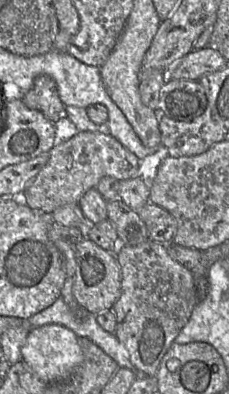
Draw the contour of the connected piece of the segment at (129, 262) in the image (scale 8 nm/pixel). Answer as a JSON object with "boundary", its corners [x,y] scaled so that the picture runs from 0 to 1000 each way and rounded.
{"boundary":[[[668,609],[594,624],[520,622],[489,642],[528,683],[528,749],[489,782],[511,817],[502,850],[550,881],[581,929],[616,949],[677,957],[707,909],[869,766],[847,698],[834,685],[742,652],[725,619]]]}

